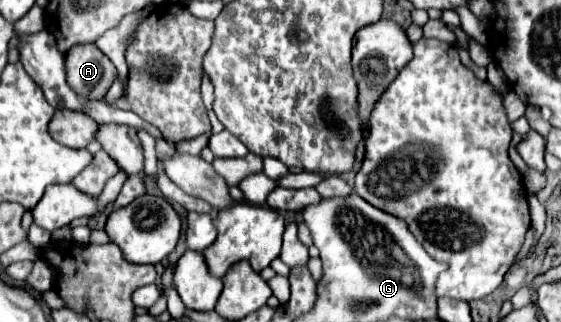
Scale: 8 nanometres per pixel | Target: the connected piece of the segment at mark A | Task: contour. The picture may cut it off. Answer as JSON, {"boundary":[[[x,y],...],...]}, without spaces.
{"boundary":[[[80,44],[66,52],[66,80],[82,96],[102,100],[114,78],[114,64],[94,44]]]}

